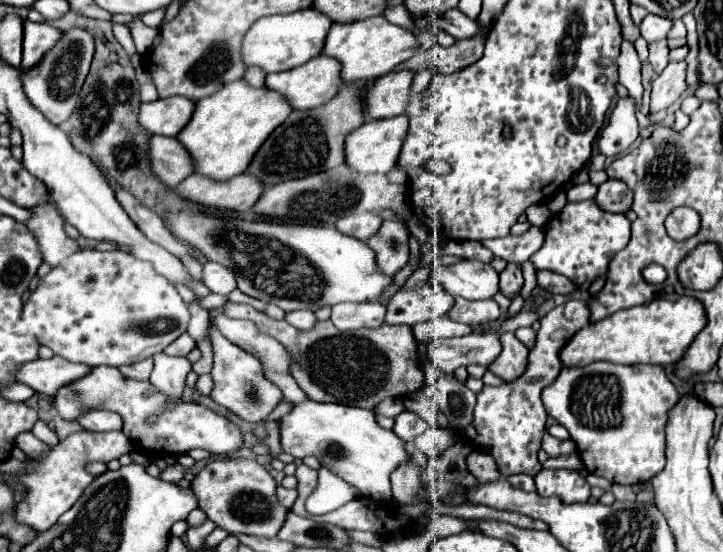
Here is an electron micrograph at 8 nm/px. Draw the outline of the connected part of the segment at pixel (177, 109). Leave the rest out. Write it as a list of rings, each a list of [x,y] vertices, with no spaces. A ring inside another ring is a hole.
[[[168,97],[140,105],[138,123],[152,135],[176,137],[190,121],[194,103],[184,97]]]

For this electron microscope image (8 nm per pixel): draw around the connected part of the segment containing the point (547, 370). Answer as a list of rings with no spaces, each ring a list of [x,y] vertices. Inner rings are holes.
[[[600,277],[590,285],[588,299],[570,299],[570,301],[554,307],[540,319],[536,345],[530,351],[528,367],[520,379],[516,379],[512,383],[504,383],[500,387],[484,385],[484,389],[478,393],[474,421],[472,421],[476,435],[472,439],[472,445],[490,447],[490,453],[496,457],[496,463],[498,463],[502,475],[528,473],[534,477],[542,469],[536,453],[540,449],[540,435],[546,427],[548,413],[542,405],[540,391],[548,383],[552,383],[556,379],[556,375],[560,373],[562,363],[558,359],[558,351],[578,329],[582,329],[588,323],[588,319],[590,319],[588,303],[594,295],[600,293],[602,285],[604,285],[604,279]]]

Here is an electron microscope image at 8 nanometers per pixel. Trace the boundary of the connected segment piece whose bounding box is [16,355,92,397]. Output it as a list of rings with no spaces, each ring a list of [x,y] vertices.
[[[54,355],[50,359],[36,359],[30,363],[24,363],[16,375],[20,383],[30,385],[36,393],[46,393],[48,397],[56,395],[64,383],[72,383],[84,375],[88,375],[92,367],[82,363],[72,363],[60,355]]]

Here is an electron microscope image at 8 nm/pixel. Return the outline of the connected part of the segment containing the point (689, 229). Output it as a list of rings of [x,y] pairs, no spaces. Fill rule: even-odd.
[[[674,209],[666,219],[666,231],[672,239],[682,241],[700,229],[700,217],[694,209]]]

